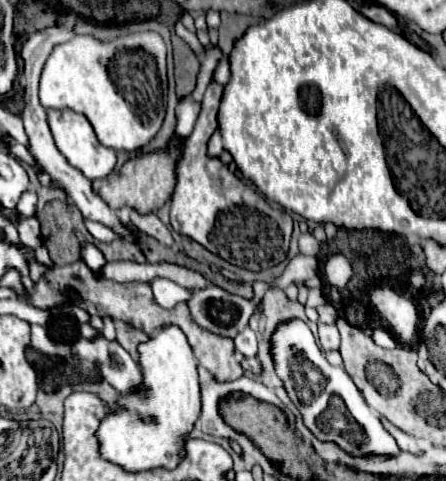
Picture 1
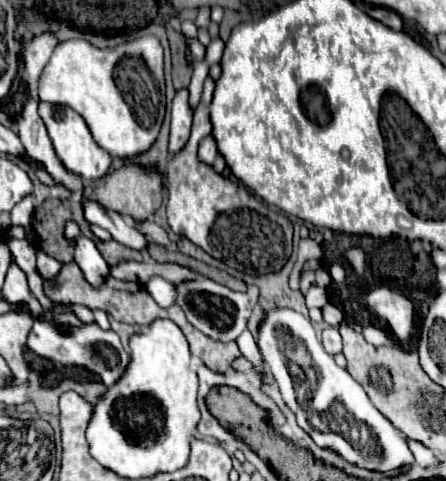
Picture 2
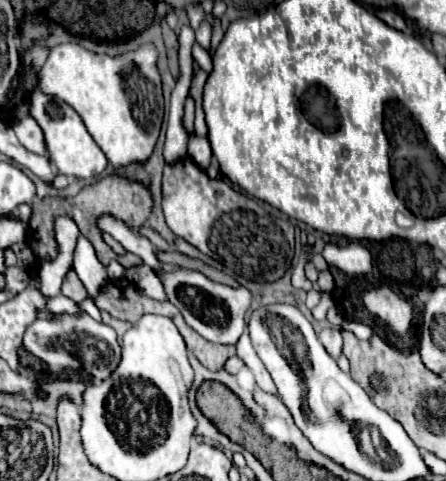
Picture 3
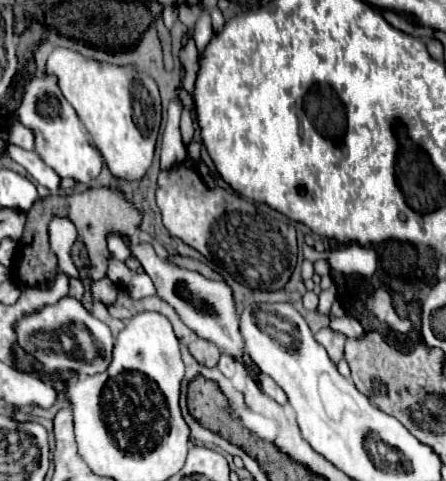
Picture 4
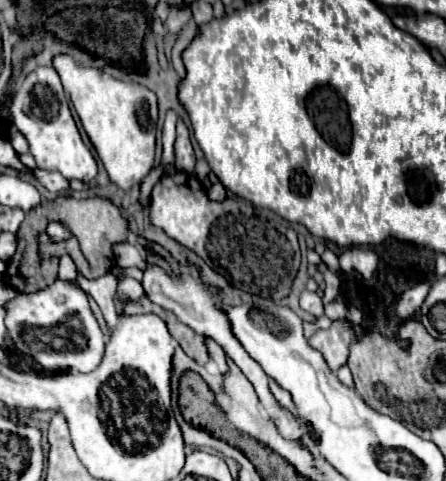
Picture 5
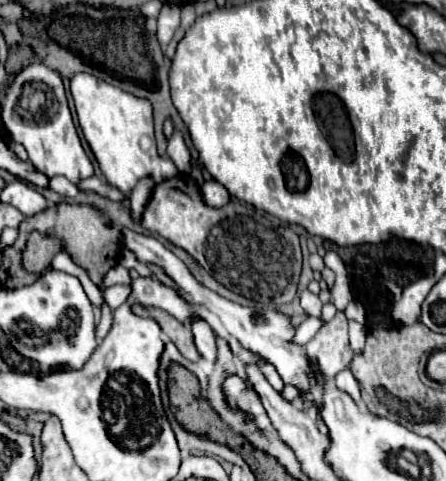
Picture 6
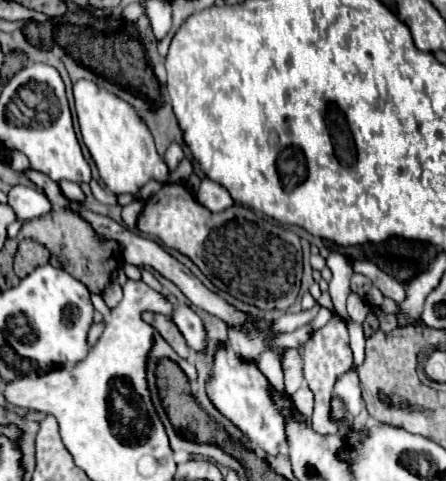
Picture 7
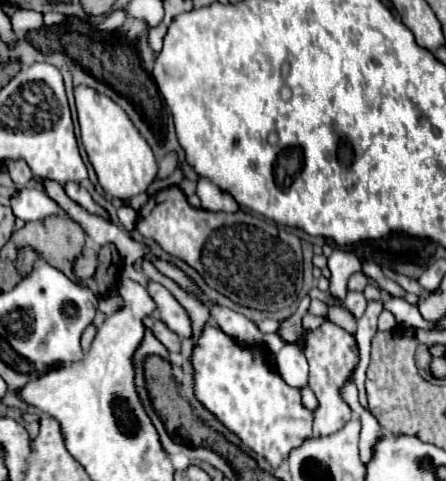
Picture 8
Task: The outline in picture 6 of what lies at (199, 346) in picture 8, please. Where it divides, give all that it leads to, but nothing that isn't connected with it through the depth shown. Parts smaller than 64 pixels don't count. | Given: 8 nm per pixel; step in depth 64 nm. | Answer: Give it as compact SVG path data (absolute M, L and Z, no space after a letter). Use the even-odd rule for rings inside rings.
M240 376L226 378L224 390L226 390L226 396L230 398L230 402L244 408L244 410L250 410L252 402L258 398L258 394L250 388L250 384L244 382Z

